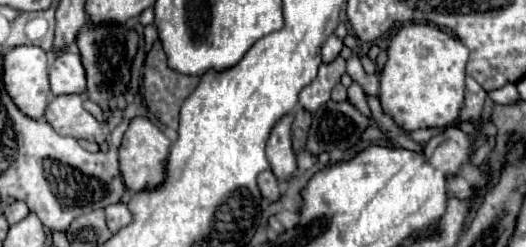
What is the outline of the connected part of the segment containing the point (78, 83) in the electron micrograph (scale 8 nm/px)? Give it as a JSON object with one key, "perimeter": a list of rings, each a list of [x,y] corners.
{"perimeter":[[[65,51],[61,57],[51,57],[49,61],[49,81],[53,95],[83,93],[85,89],[85,69],[81,65],[79,53]]]}

